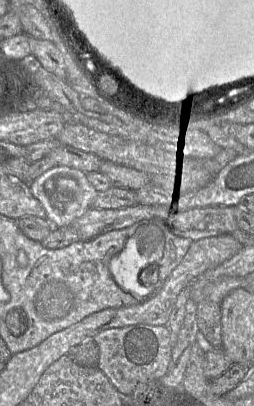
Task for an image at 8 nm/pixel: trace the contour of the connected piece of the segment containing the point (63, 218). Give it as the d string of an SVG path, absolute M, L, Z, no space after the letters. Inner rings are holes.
M68 166L52 167L30 182L29 187L33 196L45 209L46 219L56 228L70 226L73 221L93 207L93 201L98 194L89 182L87 173Z

